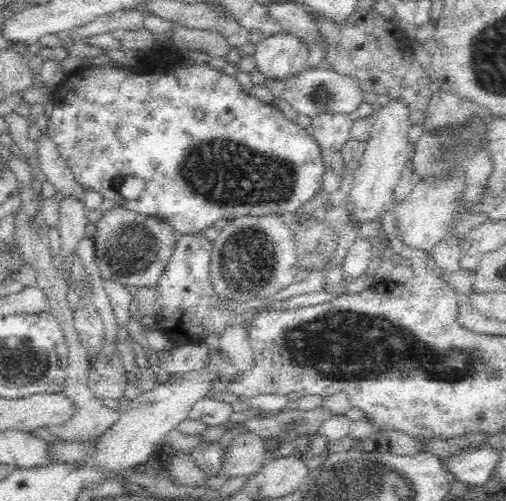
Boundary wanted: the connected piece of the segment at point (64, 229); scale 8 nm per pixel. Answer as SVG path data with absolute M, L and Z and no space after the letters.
M66 197L58 202L57 229L63 253L74 252L78 241L84 237L87 210L80 201Z

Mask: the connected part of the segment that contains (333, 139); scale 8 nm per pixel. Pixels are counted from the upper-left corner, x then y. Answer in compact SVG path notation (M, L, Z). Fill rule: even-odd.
M324 112L311 120L308 131L322 150L340 151L344 143L351 139L353 118L346 113Z

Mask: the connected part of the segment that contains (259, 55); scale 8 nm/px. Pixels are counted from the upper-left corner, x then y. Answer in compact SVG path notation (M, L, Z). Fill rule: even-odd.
M282 31L257 42L253 57L264 76L283 81L309 69L308 55L309 46L304 40Z

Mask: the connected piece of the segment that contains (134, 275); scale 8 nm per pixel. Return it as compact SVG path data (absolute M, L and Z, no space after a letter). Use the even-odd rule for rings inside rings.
M116 203L111 210L103 212L95 223L96 266L101 278L120 281L127 287L137 287L145 294L155 289L169 265L178 234L165 219L138 214Z

